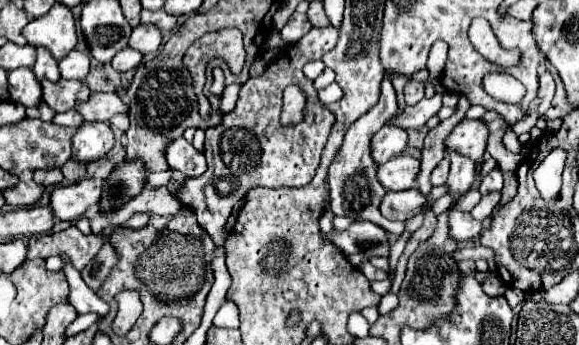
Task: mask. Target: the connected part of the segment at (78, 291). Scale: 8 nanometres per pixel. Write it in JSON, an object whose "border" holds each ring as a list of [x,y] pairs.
{"border":[[[60,253],[60,259],[64,263],[63,272],[67,278],[67,281],[70,281],[70,303],[74,305],[74,309],[78,313],[88,313],[88,311],[94,311],[98,313],[100,317],[108,313],[108,305],[96,295],[96,291],[92,291],[84,279],[80,271],[75,269],[70,263],[70,257]]]}

